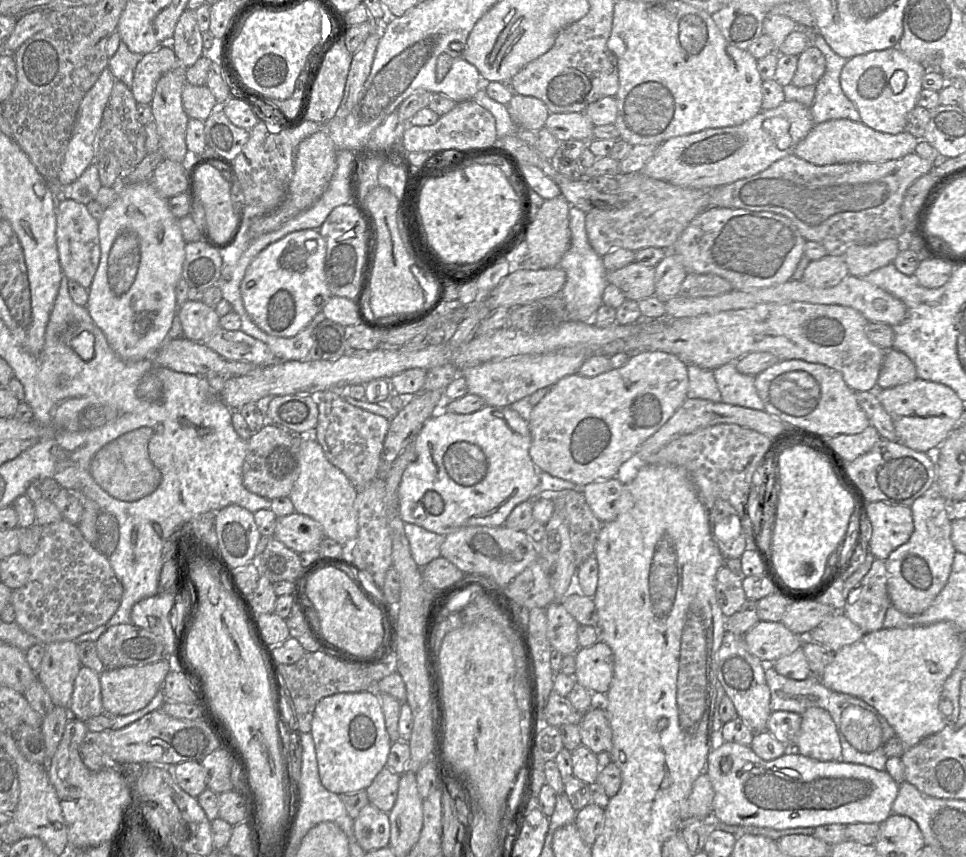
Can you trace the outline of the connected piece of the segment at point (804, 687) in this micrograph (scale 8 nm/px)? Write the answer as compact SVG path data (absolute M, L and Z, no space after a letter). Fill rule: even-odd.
M767 664L765 665L765 678L770 689L772 712L788 711L802 715L811 707L825 709L836 725L842 748L842 761L886 771L888 757L884 752L884 747L888 740L895 736L895 731L874 707L857 697L827 688L816 675L811 675L804 680L795 680L780 675L772 664Z

